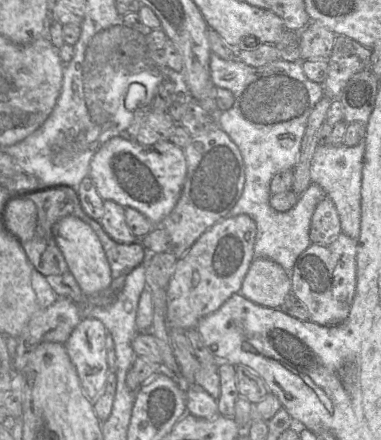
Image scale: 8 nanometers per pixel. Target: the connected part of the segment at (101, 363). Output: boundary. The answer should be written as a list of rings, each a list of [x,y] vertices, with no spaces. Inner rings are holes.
[[[83,317],[64,345],[71,362],[77,370],[84,394],[94,403],[104,391],[109,372],[105,326],[96,318]]]

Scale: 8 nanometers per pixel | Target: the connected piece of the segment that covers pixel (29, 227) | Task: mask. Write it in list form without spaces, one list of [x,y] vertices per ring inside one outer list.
[[[30,198],[8,201],[3,214],[6,224],[20,237],[21,241],[27,241],[33,237],[37,208]]]

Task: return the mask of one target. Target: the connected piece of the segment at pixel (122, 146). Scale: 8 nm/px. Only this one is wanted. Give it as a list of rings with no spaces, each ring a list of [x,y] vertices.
[[[121,137],[106,141],[90,161],[89,177],[103,200],[134,208],[160,225],[181,195],[187,174],[184,150],[170,141],[142,145]]]

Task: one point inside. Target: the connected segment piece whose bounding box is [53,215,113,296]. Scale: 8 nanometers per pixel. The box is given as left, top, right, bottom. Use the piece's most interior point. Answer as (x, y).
(79, 244)

